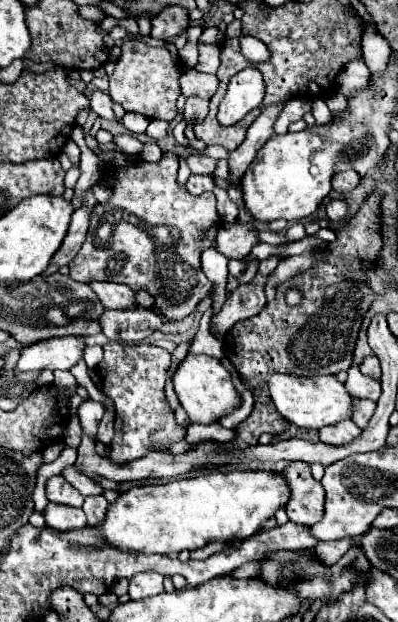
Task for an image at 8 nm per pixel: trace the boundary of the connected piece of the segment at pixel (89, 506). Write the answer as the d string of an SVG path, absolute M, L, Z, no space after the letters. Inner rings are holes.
M98 495L94 499L86 499L82 505L82 511L86 513L90 527L98 527L104 521L106 509L108 509L108 501L102 495Z

